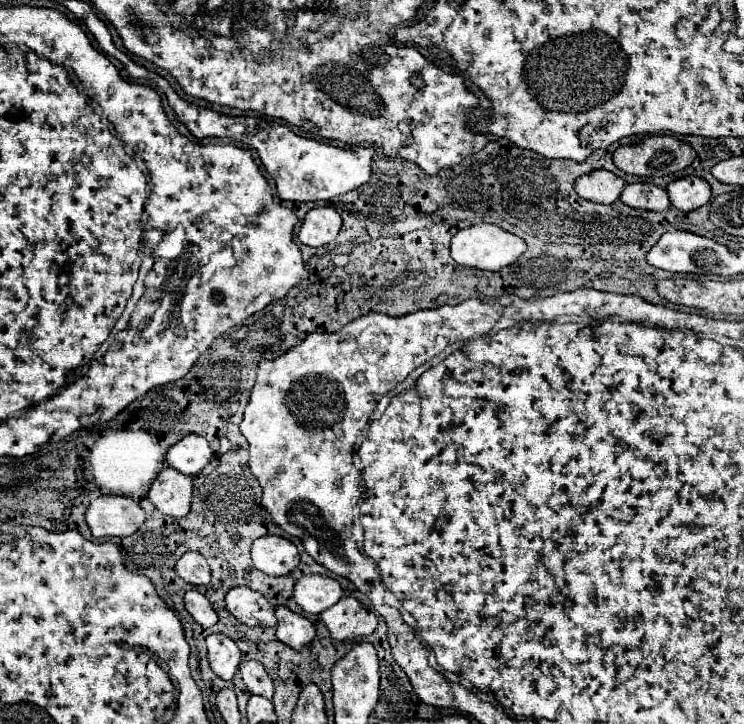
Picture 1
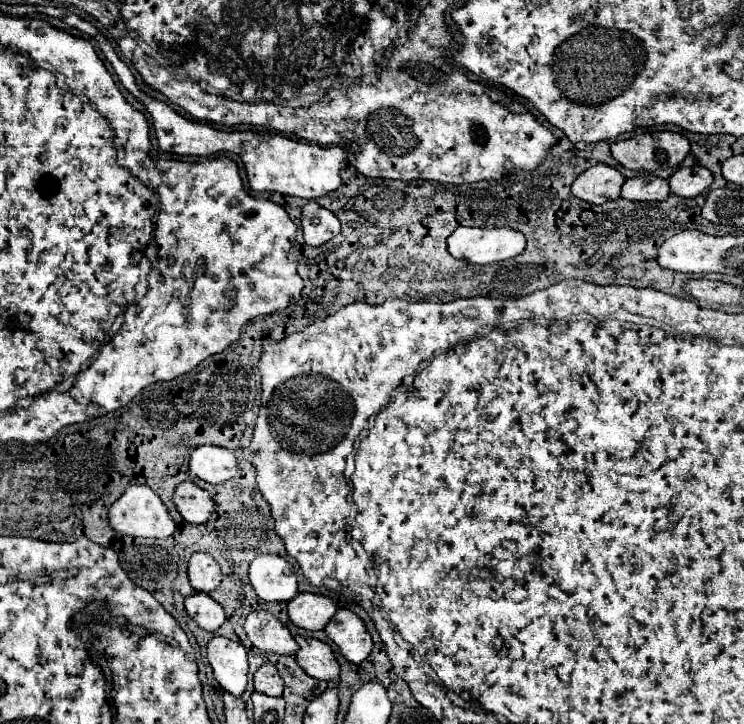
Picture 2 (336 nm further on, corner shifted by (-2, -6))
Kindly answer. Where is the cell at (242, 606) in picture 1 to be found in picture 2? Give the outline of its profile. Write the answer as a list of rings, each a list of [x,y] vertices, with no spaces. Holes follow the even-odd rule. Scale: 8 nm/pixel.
[[[266,610],[250,612],[244,622],[244,630],[252,646],[262,652],[288,654],[288,656],[294,656],[298,652],[298,644],[292,638],[290,630]]]

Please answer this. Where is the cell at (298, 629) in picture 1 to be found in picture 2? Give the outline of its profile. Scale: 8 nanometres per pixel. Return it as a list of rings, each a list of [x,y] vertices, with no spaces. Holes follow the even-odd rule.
[[[298,636],[296,642],[300,644],[296,662],[304,668],[308,676],[318,680],[338,680],[340,666],[334,658],[332,648],[326,642],[320,642],[316,638],[302,638],[302,636]]]

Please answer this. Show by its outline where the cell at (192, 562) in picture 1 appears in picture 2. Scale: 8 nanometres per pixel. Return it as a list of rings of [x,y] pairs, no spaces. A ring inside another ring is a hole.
[[[196,552],[188,562],[190,584],[198,592],[212,592],[222,582],[222,572],[216,560],[204,552]]]

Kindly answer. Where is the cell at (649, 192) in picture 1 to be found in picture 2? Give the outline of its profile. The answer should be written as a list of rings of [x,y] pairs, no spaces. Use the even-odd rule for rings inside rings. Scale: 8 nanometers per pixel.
[[[636,176],[628,178],[622,184],[622,198],[626,200],[656,202],[656,200],[666,200],[668,194],[670,194],[668,180],[658,176]]]

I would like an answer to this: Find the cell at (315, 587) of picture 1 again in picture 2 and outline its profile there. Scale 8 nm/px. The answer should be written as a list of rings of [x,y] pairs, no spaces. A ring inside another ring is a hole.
[[[300,592],[296,598],[288,602],[288,616],[292,624],[298,628],[316,632],[324,630],[328,620],[336,614],[336,604],[322,594],[310,594],[310,592]]]

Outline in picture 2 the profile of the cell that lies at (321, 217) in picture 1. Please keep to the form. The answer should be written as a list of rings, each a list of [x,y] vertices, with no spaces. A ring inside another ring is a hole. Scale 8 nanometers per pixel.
[[[310,200],[302,208],[302,228],[304,228],[304,242],[308,246],[322,246],[324,242],[340,234],[340,220],[330,210]]]

